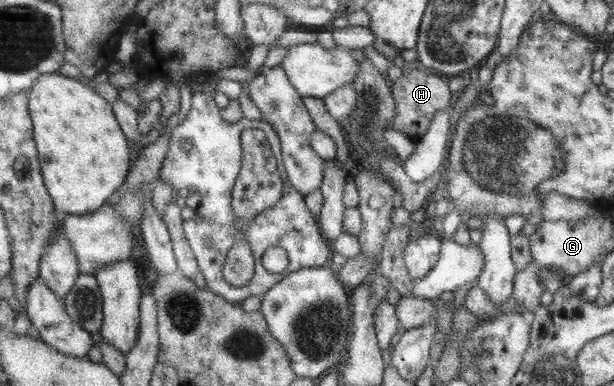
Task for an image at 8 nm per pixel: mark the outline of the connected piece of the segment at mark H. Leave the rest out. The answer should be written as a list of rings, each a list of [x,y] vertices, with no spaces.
[[[412,68],[402,72],[402,76],[395,82],[388,82],[390,94],[392,94],[394,100],[394,108],[396,108],[392,123],[388,128],[399,130],[418,140],[428,130],[430,120],[434,118],[436,112],[440,112],[440,110],[448,112],[452,108],[455,95],[448,89],[448,78],[447,76],[422,72]]]

